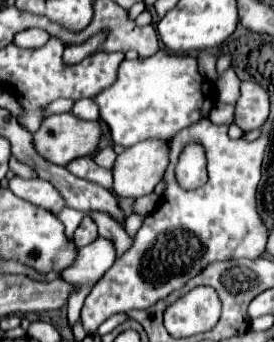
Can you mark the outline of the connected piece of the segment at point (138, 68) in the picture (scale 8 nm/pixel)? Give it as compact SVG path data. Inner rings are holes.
M157 51L153 57L137 57L123 61L117 81L95 97L101 119L109 125L113 143L131 147L149 137L173 139L177 131L207 117L213 109L213 87L197 71L195 57L179 57Z

